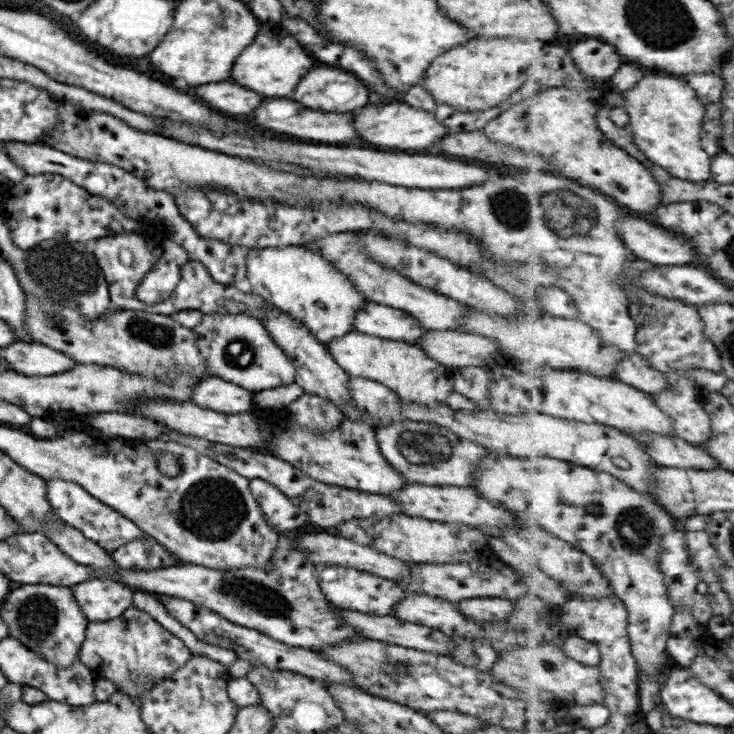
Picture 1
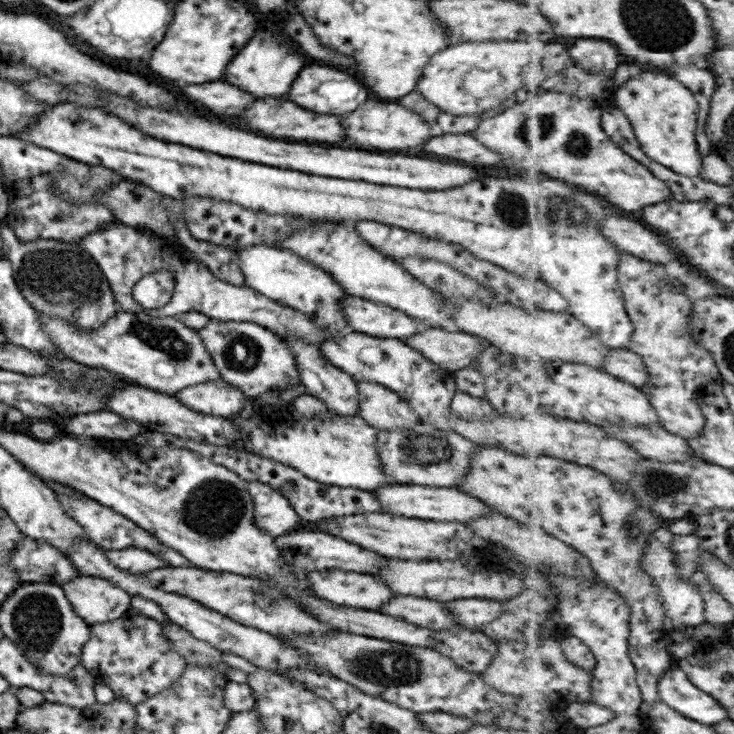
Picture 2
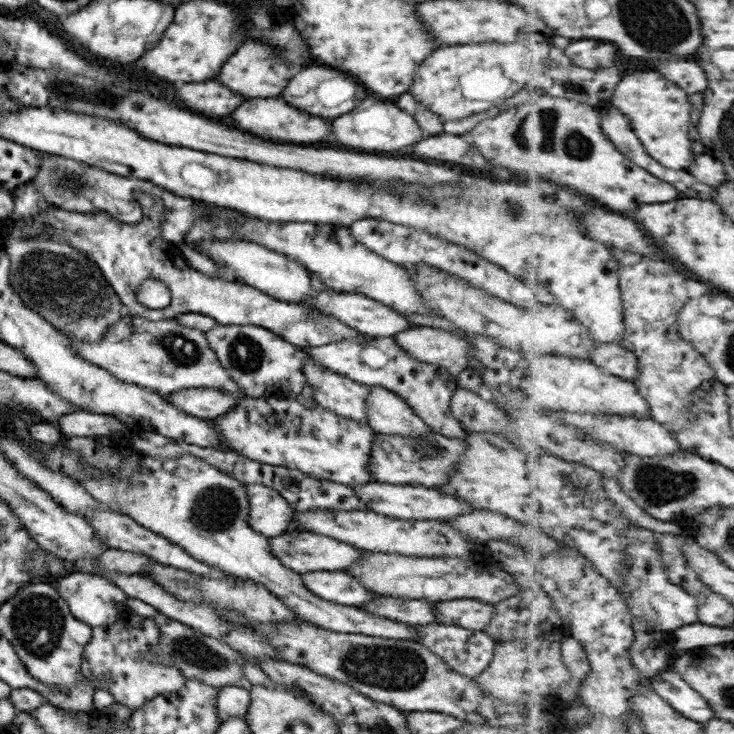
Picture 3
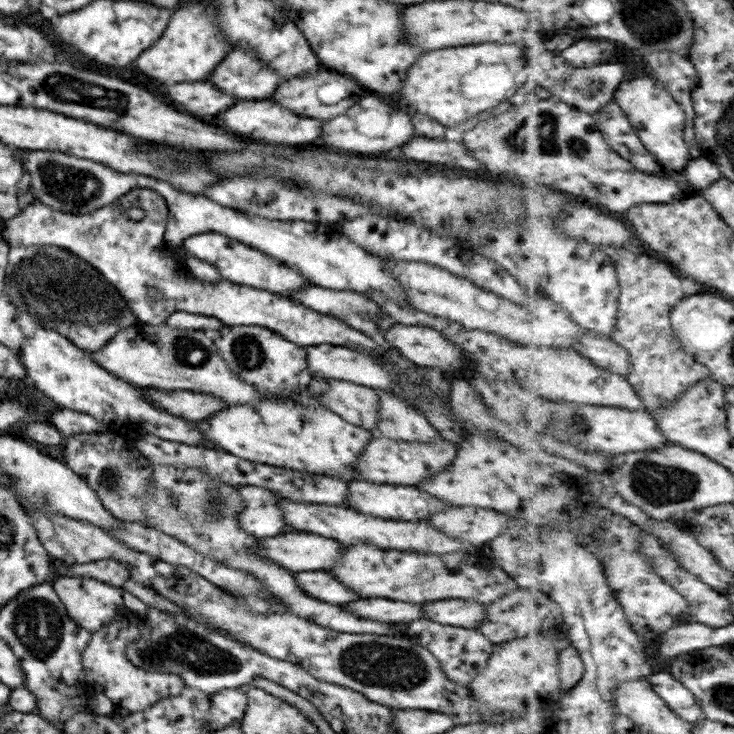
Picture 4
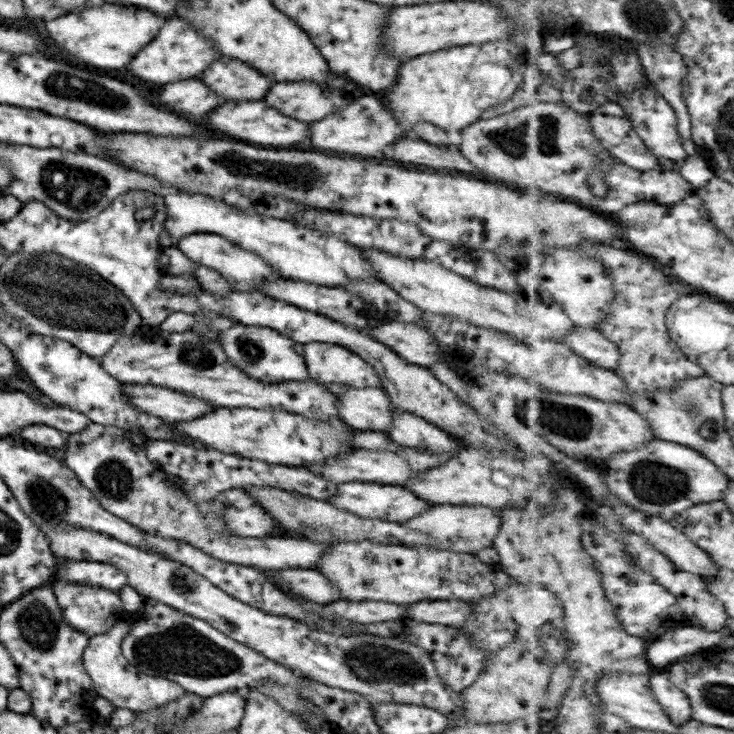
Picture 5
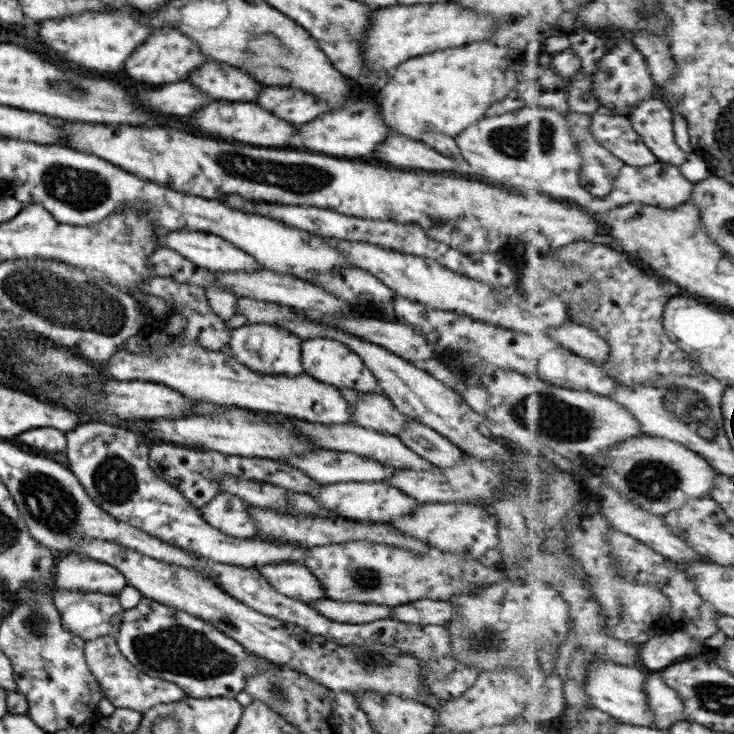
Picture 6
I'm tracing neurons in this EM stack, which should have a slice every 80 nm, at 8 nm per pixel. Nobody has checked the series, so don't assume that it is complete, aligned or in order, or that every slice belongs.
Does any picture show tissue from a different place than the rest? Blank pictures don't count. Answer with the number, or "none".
none

